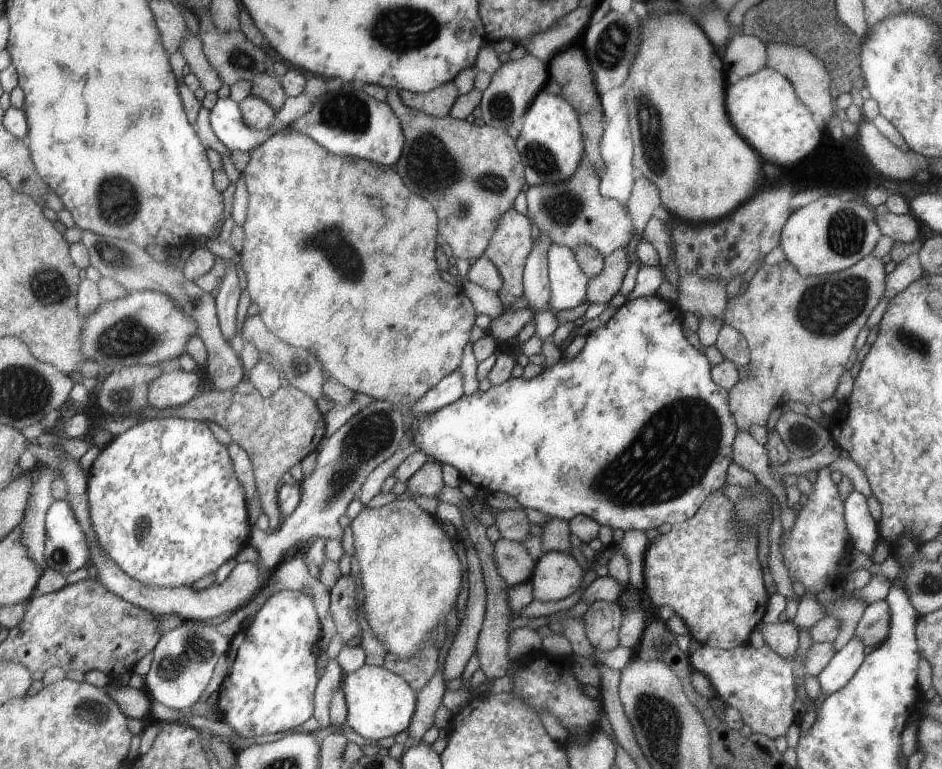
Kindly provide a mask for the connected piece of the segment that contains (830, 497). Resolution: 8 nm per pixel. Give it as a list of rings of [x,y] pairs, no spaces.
[[[830,466],[819,470],[818,480],[806,506],[796,517],[790,534],[783,532],[780,542],[781,553],[789,570],[792,582],[800,581],[807,592],[816,593],[832,584],[836,574],[840,573],[840,558],[848,558],[852,550],[850,532],[844,514],[845,503],[840,499],[837,482],[831,477]]]

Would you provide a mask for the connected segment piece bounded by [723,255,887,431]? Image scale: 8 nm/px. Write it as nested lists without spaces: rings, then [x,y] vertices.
[[[868,255],[841,271],[824,276],[804,276],[788,260],[774,266],[764,262],[746,292],[728,299],[723,314],[724,324],[733,326],[744,335],[751,354],[747,378],[731,388],[731,411],[740,431],[748,431],[752,425],[766,427],[770,412],[789,400],[810,407],[834,396],[840,376],[844,374],[844,364],[852,354],[852,346],[886,292],[884,265],[881,259]]]

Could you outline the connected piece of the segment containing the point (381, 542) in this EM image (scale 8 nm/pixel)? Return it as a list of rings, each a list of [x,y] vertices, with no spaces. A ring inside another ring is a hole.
[[[395,499],[390,504],[375,509],[364,507],[351,523],[355,553],[358,554],[364,601],[362,610],[372,632],[382,642],[388,659],[407,659],[419,653],[435,636],[435,628],[445,622],[446,615],[456,606],[456,590],[460,588],[458,554],[450,542],[450,536],[442,526],[422,510],[413,499]]]

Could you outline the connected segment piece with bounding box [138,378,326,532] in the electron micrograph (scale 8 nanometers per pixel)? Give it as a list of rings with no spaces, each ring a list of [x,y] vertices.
[[[247,378],[227,391],[204,389],[187,402],[186,406],[164,410],[148,406],[138,414],[143,419],[182,417],[197,421],[208,420],[217,422],[227,430],[232,441],[243,448],[250,457],[263,512],[270,519],[268,532],[276,530],[283,520],[278,499],[282,475],[308,454],[316,451],[325,437],[325,415],[320,412],[316,401],[309,394],[288,386],[280,387],[269,397],[263,397]]]

